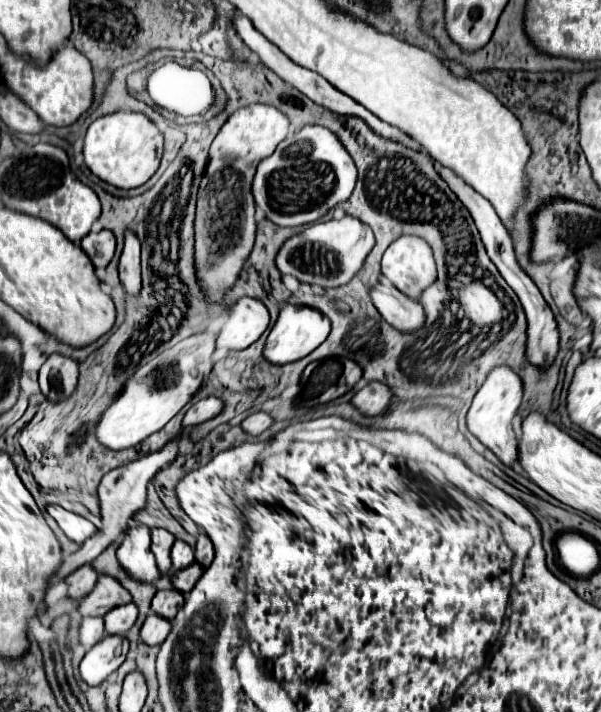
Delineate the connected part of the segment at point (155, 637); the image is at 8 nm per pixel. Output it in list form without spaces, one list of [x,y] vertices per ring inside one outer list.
[[[149,612],[143,628],[141,628],[141,642],[155,646],[155,644],[163,644],[163,640],[167,638],[167,634],[171,632],[171,620],[167,622],[163,616],[157,616],[153,612]]]

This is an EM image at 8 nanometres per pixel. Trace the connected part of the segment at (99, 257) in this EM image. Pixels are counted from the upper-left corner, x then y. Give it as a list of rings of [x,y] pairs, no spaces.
[[[111,230],[89,232],[81,240],[81,248],[91,258],[95,268],[107,268],[107,264],[111,262],[113,254],[115,254],[115,246],[117,246],[117,240],[115,240]]]

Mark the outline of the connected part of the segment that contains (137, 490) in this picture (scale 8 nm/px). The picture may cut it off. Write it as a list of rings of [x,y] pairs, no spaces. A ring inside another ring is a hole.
[[[179,438],[175,442],[169,442],[163,450],[159,452],[153,452],[151,456],[143,456],[127,466],[119,466],[111,472],[107,472],[101,480],[101,486],[99,486],[99,500],[101,500],[101,522],[103,526],[99,528],[99,532],[95,532],[95,536],[91,536],[85,544],[81,544],[79,552],[73,554],[69,560],[63,560],[63,566],[59,568],[59,572],[53,576],[53,584],[57,584],[61,578],[65,578],[69,572],[73,572],[77,566],[83,566],[83,564],[89,564],[91,560],[95,560],[111,542],[115,542],[119,538],[119,534],[127,528],[129,524],[129,518],[141,510],[145,506],[145,496],[147,496],[147,484],[151,482],[151,478],[163,468],[167,466],[169,462],[175,460],[177,456],[177,446],[179,446]]]

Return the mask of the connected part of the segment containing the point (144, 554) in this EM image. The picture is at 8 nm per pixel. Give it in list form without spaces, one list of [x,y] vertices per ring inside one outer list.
[[[143,524],[131,526],[127,530],[125,540],[117,548],[117,558],[135,580],[155,584],[161,578],[161,572],[157,570],[155,556],[149,546],[151,546],[151,530]]]

